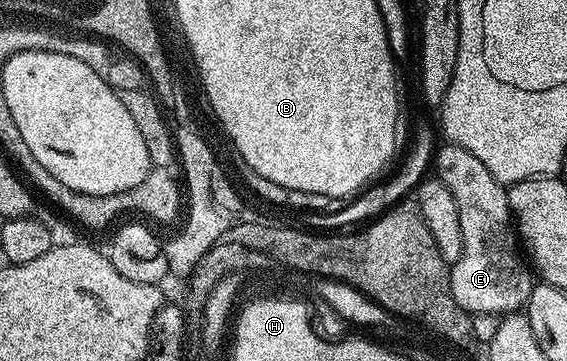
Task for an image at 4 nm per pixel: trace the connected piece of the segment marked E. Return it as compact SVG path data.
M448 141L442 142L436 148L437 171L436 178L443 181L443 185L455 197L457 202L457 216L459 229L463 237L463 249L459 261L452 264L449 280L451 293L463 311L475 315L496 315L504 317L510 313L517 313L528 304L535 286L535 275L519 246L519 236L515 230L513 211L509 207L509 192L491 173L487 173L487 165L475 157L475 153L467 153L459 145Z

